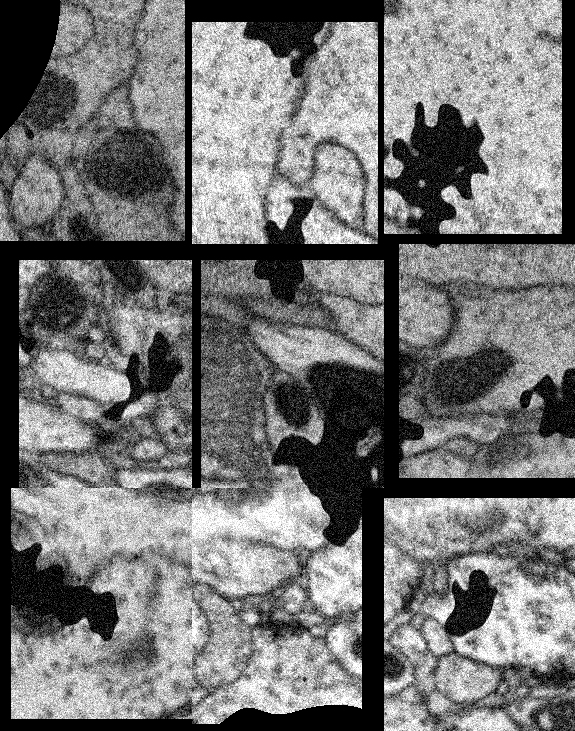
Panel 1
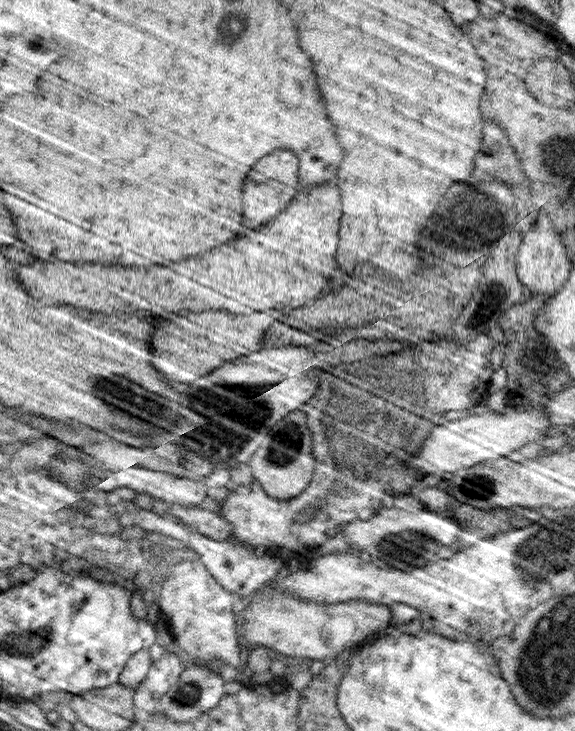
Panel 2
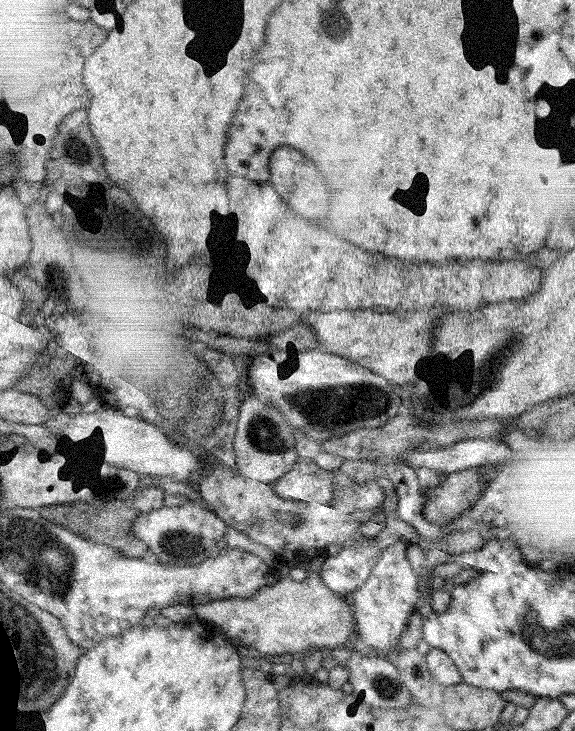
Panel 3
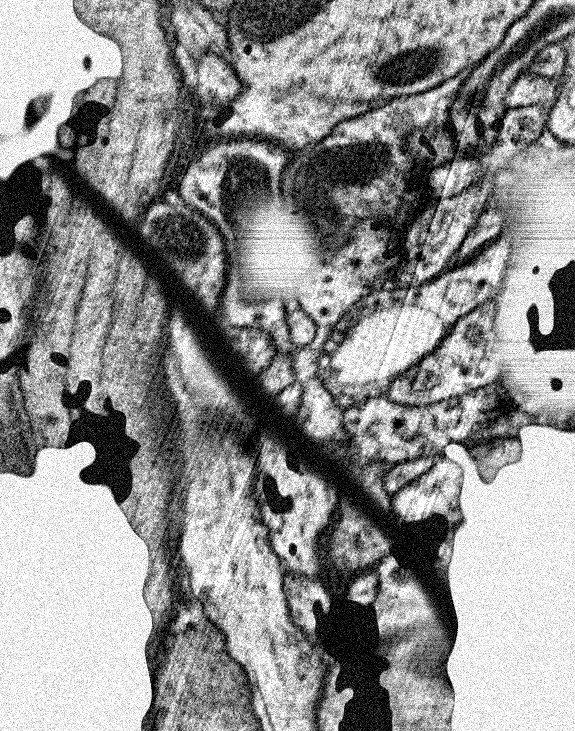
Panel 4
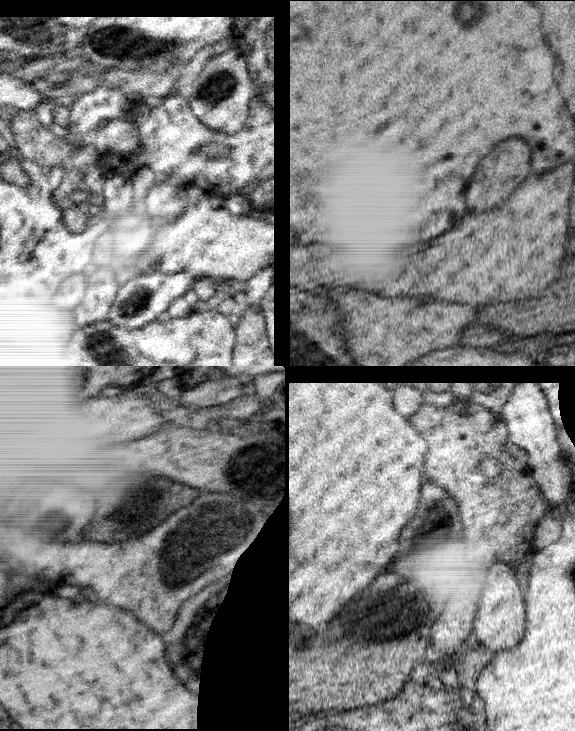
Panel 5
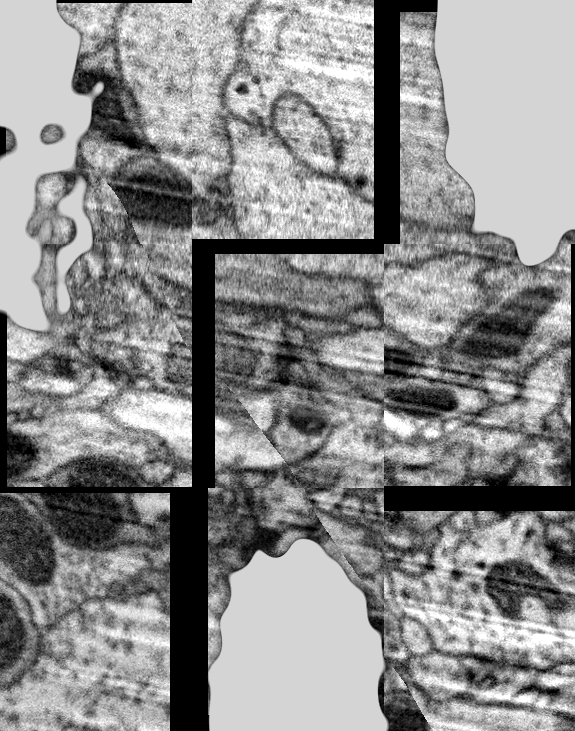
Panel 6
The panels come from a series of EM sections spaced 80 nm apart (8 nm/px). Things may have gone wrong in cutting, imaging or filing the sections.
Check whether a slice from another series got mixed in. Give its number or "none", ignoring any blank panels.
4

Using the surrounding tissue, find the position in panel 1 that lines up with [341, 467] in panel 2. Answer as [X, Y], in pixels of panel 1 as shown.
[238, 427]

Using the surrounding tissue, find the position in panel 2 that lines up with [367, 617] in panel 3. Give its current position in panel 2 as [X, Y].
[211, 618]

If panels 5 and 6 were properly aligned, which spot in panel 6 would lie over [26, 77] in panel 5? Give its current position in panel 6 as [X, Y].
[466, 401]

